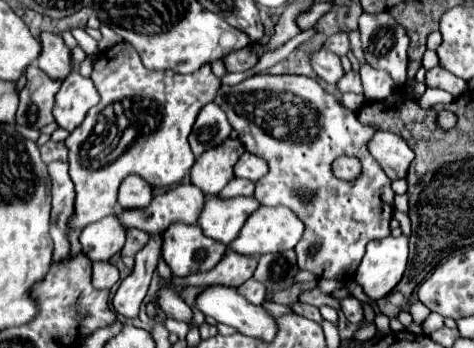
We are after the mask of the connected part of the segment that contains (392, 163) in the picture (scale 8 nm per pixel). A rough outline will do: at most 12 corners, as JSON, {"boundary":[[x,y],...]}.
{"boundary":[[378,131],[368,151],[392,181],[414,159],[400,135]]}

